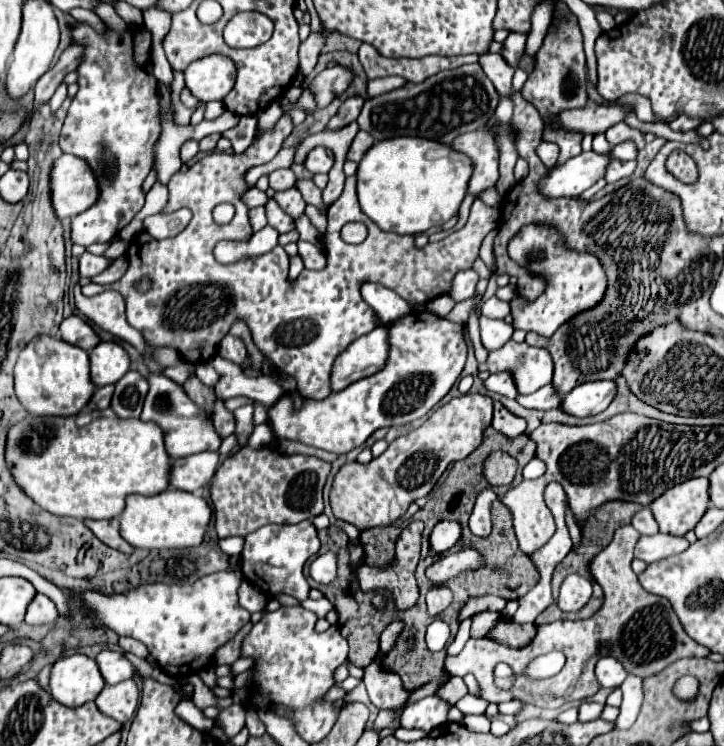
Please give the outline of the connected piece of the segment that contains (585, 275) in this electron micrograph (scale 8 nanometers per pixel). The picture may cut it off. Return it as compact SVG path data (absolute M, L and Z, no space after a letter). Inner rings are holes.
M525 225L523 229L519 229L519 233L511 237L507 253L517 265L525 267L535 275L541 275L547 283L545 291L535 301L528 301L517 295L509 302L515 329L535 331L543 337L549 337L557 331L557 327L573 319L573 315L597 307L597 303L601 303L605 295L607 279L599 259L591 253L579 253L569 249L561 233L551 225Z

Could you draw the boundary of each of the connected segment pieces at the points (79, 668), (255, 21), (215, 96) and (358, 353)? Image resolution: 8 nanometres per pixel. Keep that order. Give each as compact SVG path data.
M69 655L61 657L51 667L51 695L61 701L65 707L79 707L87 701L93 701L105 681L99 673L99 667L87 655Z
M257 11L237 13L225 27L225 43L229 47L257 47L269 41L273 21Z
M209 55L209 57L203 57L203 59L197 59L193 61L185 71L183 75L187 77L185 79L185 87L203 103L209 103L209 101L221 101L231 89L233 89L233 83L235 83L235 65L229 63L227 57L223 55Z
M377 327L369 335L353 341L333 363L331 391L341 391L351 383L377 373L387 359L389 351L387 327Z

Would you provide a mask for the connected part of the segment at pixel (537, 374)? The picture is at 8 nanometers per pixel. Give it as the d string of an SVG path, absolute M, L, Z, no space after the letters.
M511 339L501 349L491 351L487 361L479 363L479 371L509 371L513 375L517 391L521 395L527 395L551 383L553 361L545 349L531 347L527 343L517 343Z

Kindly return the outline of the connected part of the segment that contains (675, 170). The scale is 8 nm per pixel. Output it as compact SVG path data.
M675 150L669 155L666 168L685 183L693 183L698 178L698 170L694 160L681 150Z

